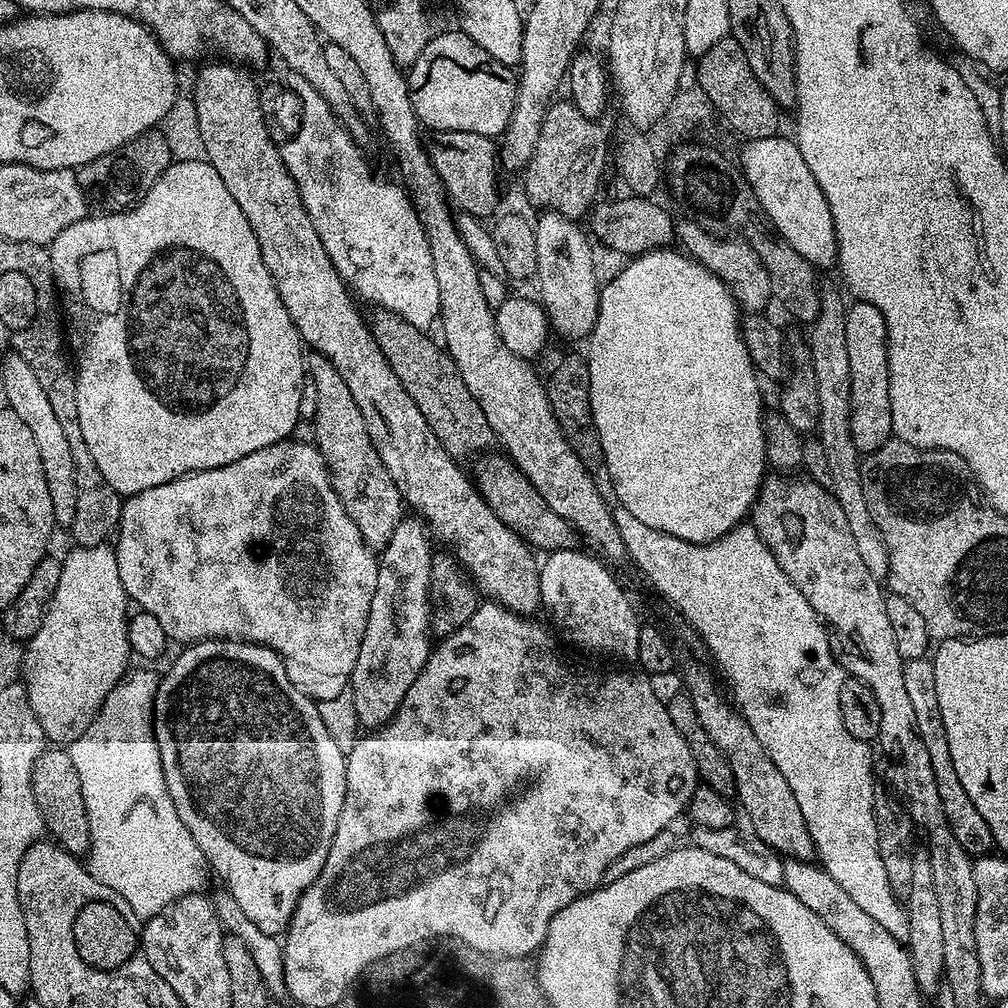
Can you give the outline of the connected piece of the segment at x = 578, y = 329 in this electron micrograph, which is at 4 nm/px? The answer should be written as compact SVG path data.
M551 210L541 211L537 216L540 217L534 220L534 243L538 245L538 270L534 284L540 287L539 303L548 313L548 322L555 335L557 332L564 340L587 341L600 313L602 287L601 281L596 281L593 241L586 235L585 229L580 229L581 225L568 216Z

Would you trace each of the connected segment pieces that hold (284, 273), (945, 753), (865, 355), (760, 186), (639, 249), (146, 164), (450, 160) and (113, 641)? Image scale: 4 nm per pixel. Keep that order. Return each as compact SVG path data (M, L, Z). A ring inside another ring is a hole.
M236 62L220 63L224 64L206 65L197 74L196 85L190 93L192 105L196 108L198 130L202 133L204 159L218 170L218 178L222 178L234 202L238 202L242 214L246 214L246 222L250 222L250 230L254 230L254 238L258 238L262 262L266 262L266 270L270 270L270 278L274 278L278 298L282 298L282 306L286 306L286 314L290 314L290 322L294 322L301 341L309 349L312 347L313 353L326 357L334 370L342 374L342 382L346 382L350 394L354 394L354 402L358 402L358 410L362 410L362 418L366 418L366 434L370 434L370 442L374 442L374 450L378 450L382 466L390 470L390 478L394 478L394 486L398 486L405 505L424 521L437 541L440 539L444 543L441 545L450 547L457 563L470 577L481 597L520 616L531 617L532 611L541 607L541 565L532 557L533 549L495 516L494 510L480 497L480 491L469 473L467 476L458 461L446 454L442 442L438 442L434 430L430 430L422 410L418 410L414 398L410 398L402 382L398 382L398 374L390 370L390 362L386 362L386 354L382 354L373 338L371 327L356 309L353 293L338 274L330 254L326 254L326 246L322 246L322 238L318 238L314 230L314 222L302 202L298 186L280 157L280 148L270 134L266 134L269 121L264 115L264 105L260 103L258 83L248 73L251 71L247 67Z
M931 659L905 660L904 677L918 734L922 742L926 742L926 751L930 753L930 762L934 766L934 778L938 778L938 795L942 798L942 810L946 810L946 822L950 822L954 838L958 838L962 850L966 850L969 856L979 858L989 855L994 848L990 826L986 826L986 818L978 814L978 806L970 802L970 794L966 794L958 773L954 771L954 758L950 758L950 742L946 742L946 726L942 722L942 710L938 706L938 690L934 686L934 666Z
M856 300L846 308L846 350L850 350L850 434L854 438L857 453L877 452L887 440L893 439L892 415L890 414L890 374L888 373L888 331L878 306L870 306L868 300Z
M777 134L770 138L744 140L742 146L738 168L744 173L746 182L750 182L764 217L813 268L823 270L831 264L833 267L838 260L834 218L826 194L822 194L822 186L814 182L814 174L810 174L810 166L806 166L806 158L802 150L798 150L795 139L788 137L787 140L784 134Z
M624 194L621 200L608 200L605 204L593 203L586 224L591 235L597 241L601 240L608 248L621 252L624 258L635 258L644 252L655 252L658 248L667 248L678 236L678 224L672 216L657 201L635 194Z
M159 130L143 132L130 142L118 146L110 154L102 154L102 158L94 158L86 162L76 172L80 187L97 192L112 210L127 210L136 204L158 182L160 175L174 163L170 146L166 146L166 138Z
M432 132L429 137L426 140L428 157L438 178L444 183L449 201L457 209L460 207L461 213L481 218L491 217L497 211L496 203L500 200L500 180L496 177L497 141L493 137L473 132Z
M107 543L86 546L73 547L73 552L62 560L62 578L58 578L58 586L54 590L52 600L48 603L48 608L44 611L44 621L42 626L38 626L38 630L33 634L32 639L27 641L26 647L23 649L22 663L22 683L26 694L30 698L30 706L34 710L34 716L38 718L38 722L42 726L45 737L53 745L67 746L73 740L79 738L85 730L90 726L90 722L96 717L100 707L104 705L104 700L110 694L110 690L114 690L114 686L129 671L130 657L132 656L132 647L128 641L128 618L130 615L130 601L126 590L122 586L122 578L118 578L118 558L116 557L115 547L109 546Z

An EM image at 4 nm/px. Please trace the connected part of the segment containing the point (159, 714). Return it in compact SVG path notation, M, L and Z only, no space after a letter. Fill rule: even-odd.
M197 640L194 644L181 647L176 661L168 668L168 673L160 676L160 685L156 691L156 701L152 707L152 733L156 735L156 745L160 751L162 774L166 790L182 818L182 826L190 830L190 838L198 842L208 867L224 879L223 887L242 906L242 914L258 926L267 936L279 937L292 919L292 911L302 894L318 878L322 866L326 866L326 854L334 842L334 830L338 830L338 814L346 798L346 752L330 738L330 733L319 717L317 701L307 696L290 682L282 658L273 648L265 644L255 644L249 640Z

